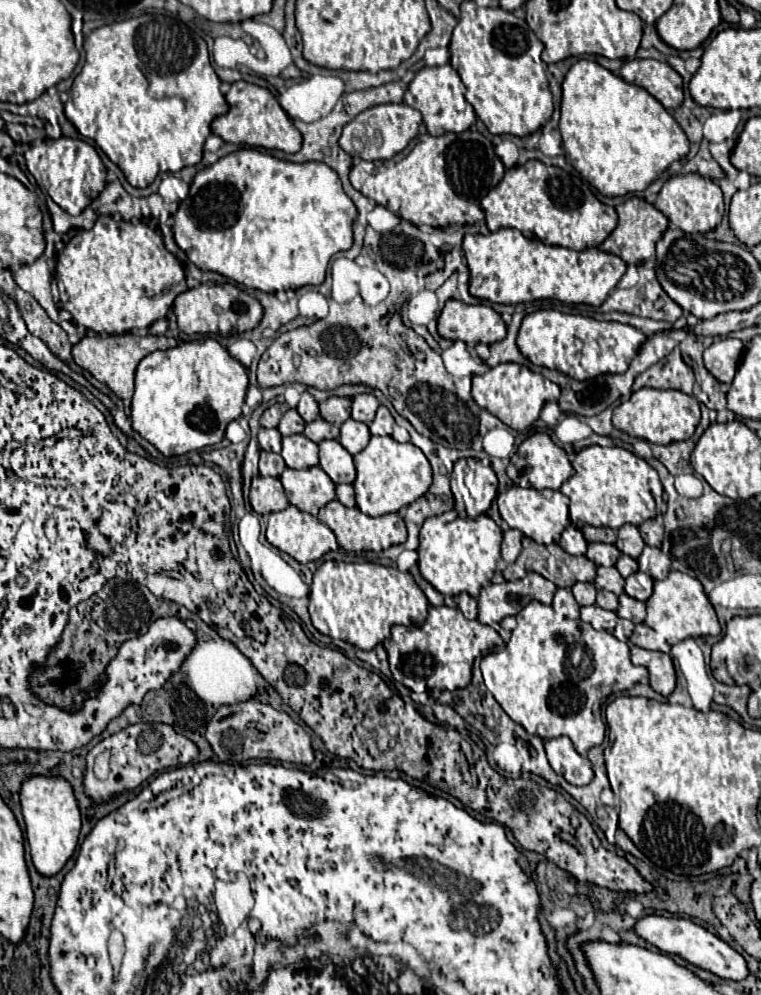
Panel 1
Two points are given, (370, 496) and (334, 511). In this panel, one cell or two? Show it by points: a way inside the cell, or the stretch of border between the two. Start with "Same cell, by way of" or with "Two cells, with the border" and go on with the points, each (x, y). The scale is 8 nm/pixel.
Two cells, with the border (356, 506), (358, 506), (358, 509), (360, 509), (362, 513), (365, 513), (370, 517), (381, 517), (382, 515), (388, 515), (388, 513), (400, 512)

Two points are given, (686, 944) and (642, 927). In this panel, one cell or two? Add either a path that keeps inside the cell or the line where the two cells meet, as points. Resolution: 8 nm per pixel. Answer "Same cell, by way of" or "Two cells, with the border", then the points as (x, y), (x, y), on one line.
Same cell, by way of (665, 932)

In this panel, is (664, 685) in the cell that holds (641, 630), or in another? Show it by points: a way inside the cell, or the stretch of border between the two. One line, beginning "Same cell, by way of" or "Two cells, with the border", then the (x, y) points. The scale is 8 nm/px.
Two cells, with the border (630, 645), (637, 645), (638, 647), (642, 647), (642, 649), (662, 651), (662, 653), (670, 654)

